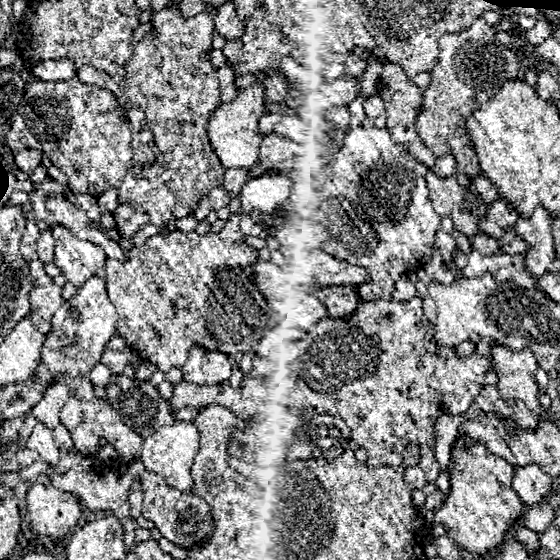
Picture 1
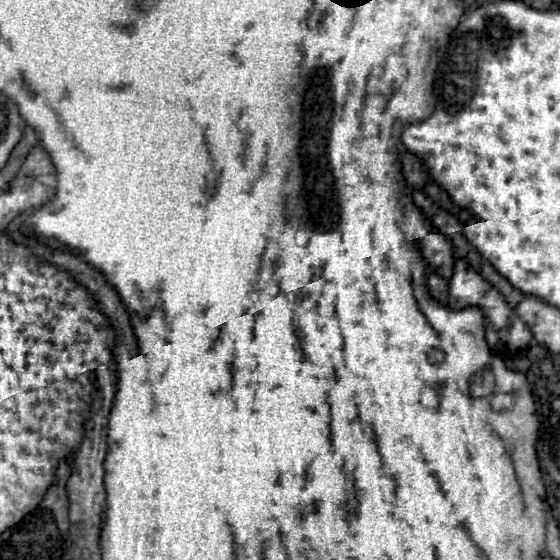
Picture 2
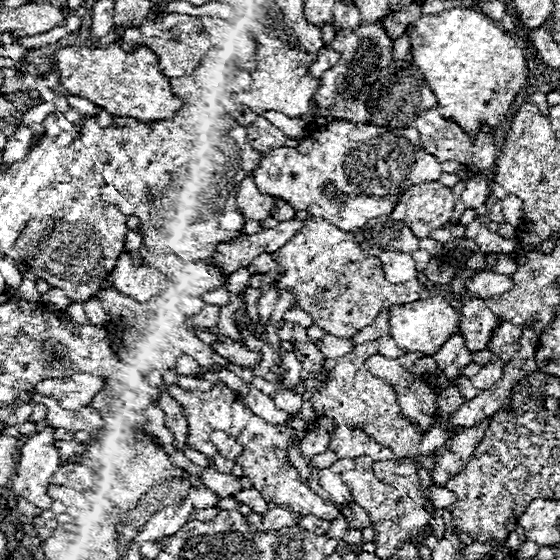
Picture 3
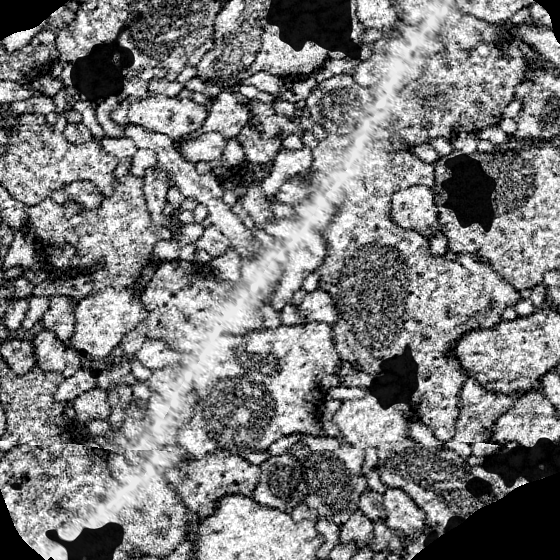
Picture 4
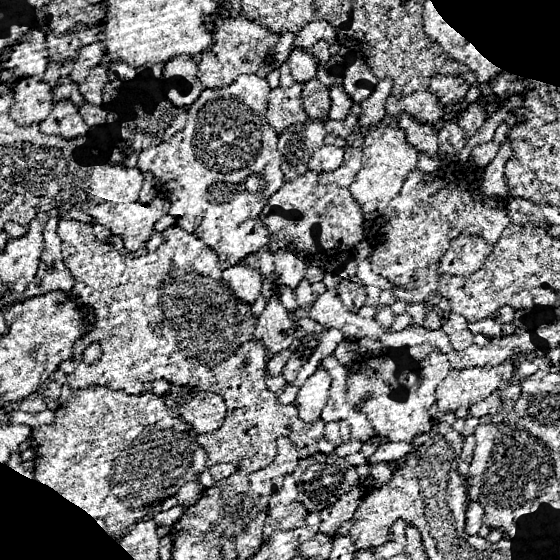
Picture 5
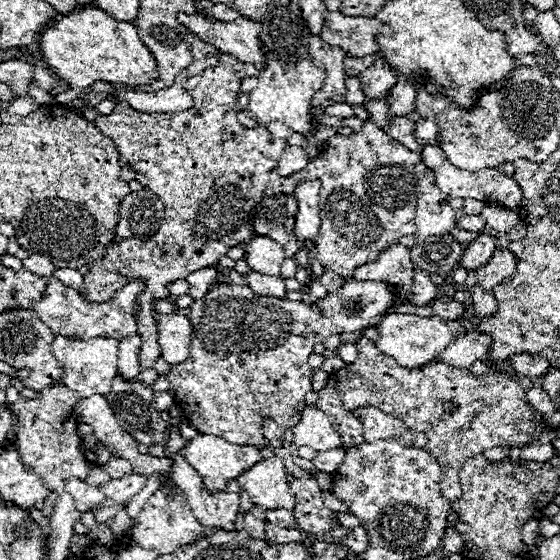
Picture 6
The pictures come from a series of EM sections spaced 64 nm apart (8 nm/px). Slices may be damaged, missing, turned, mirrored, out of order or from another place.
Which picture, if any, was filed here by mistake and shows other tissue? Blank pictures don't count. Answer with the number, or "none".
2

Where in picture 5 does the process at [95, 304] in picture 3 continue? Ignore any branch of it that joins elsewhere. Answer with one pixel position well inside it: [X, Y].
[219, 470]

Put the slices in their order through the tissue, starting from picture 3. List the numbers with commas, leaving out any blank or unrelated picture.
3, 4, 5, 1, 6

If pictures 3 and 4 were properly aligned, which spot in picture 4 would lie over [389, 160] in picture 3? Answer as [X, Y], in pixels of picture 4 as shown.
[233, 422]

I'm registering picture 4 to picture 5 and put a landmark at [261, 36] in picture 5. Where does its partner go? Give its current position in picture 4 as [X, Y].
[182, 483]

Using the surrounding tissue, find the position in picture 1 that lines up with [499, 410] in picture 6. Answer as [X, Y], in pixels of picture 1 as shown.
[178, 38]

